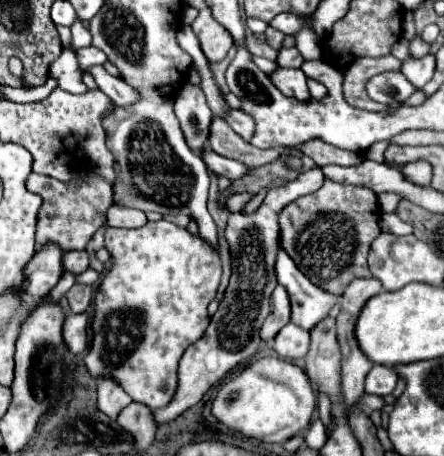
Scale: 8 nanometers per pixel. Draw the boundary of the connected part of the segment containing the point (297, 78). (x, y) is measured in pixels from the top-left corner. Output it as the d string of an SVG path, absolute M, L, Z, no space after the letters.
M276 67L276 71L272 71L268 77L286 97L294 97L300 101L310 99L310 93L306 87L306 75L302 73L302 69Z

